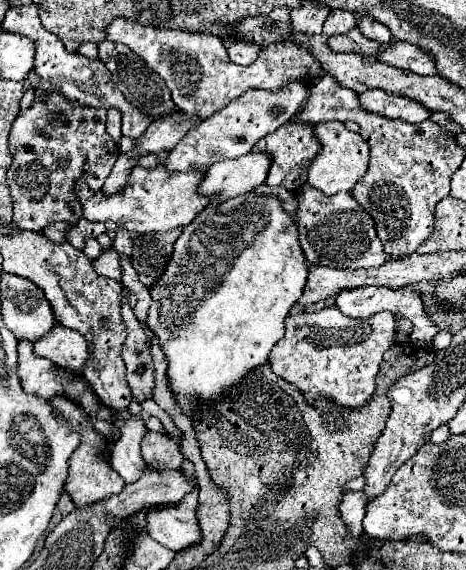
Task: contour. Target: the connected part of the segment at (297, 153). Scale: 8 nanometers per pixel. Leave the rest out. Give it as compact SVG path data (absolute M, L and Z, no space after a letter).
M286 122L274 134L268 134L262 140L258 140L254 144L252 152L264 152L264 154L270 156L270 172L268 172L268 178L266 178L268 186L286 186L288 190L296 190L302 184L306 184L308 166L310 166L312 158L316 156L318 148L320 148L320 144L312 134L310 124Z

